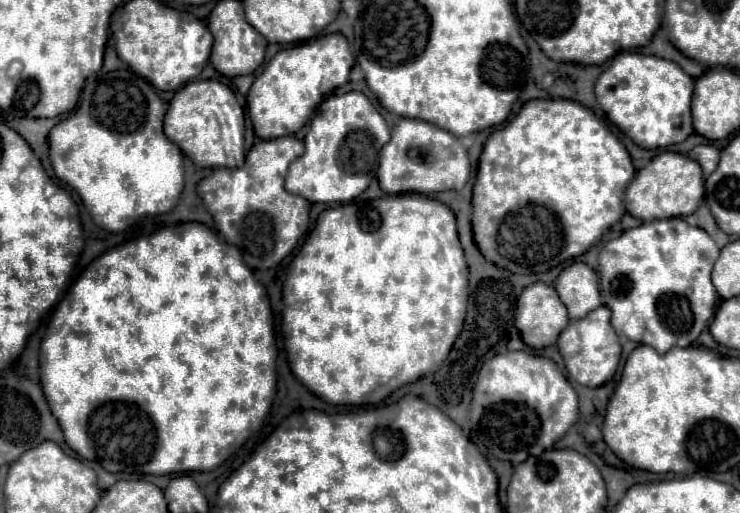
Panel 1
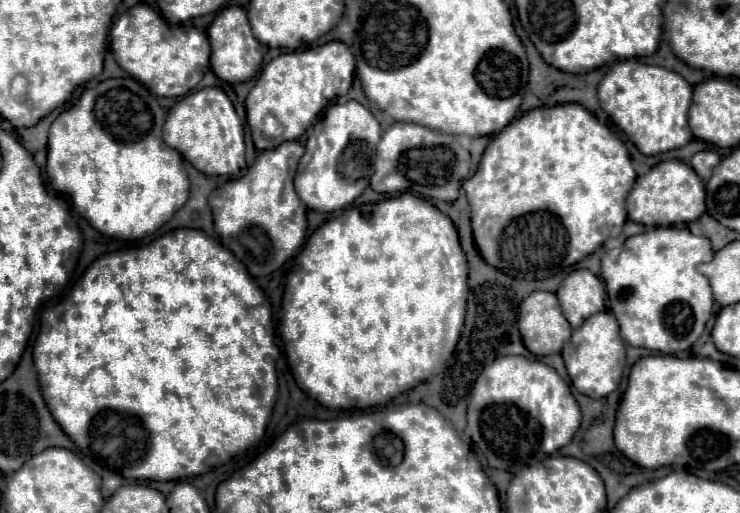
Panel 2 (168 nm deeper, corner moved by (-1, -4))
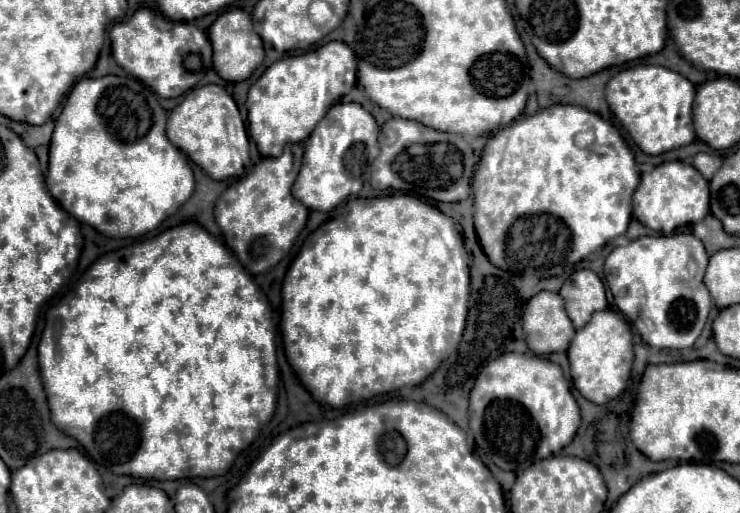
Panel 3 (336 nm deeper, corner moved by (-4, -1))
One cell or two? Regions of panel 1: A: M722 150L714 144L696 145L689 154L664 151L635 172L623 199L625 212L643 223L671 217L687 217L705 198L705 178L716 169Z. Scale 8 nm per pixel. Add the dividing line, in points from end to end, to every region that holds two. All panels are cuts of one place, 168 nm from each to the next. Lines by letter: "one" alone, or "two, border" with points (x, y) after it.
A: two, border (689, 154), (702, 169), (702, 174), (705, 177)

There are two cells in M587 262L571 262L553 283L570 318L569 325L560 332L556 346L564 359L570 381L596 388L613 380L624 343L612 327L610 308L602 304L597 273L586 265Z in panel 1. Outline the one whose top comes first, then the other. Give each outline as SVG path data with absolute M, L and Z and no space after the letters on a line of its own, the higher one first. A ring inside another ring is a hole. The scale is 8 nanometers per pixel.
M571 262L571 265L562 270L553 283L560 301L564 302L566 310L568 310L570 320L587 317L588 313L593 311L593 309L599 309L603 305L599 289L599 278L597 273L594 273L595 271L586 265L587 262Z
M602 305L599 309L593 309L587 317L570 320L569 325L560 332L556 346L564 359L566 375L570 381L596 388L613 380L620 363L623 344L623 339L619 338L612 327L610 308Z

